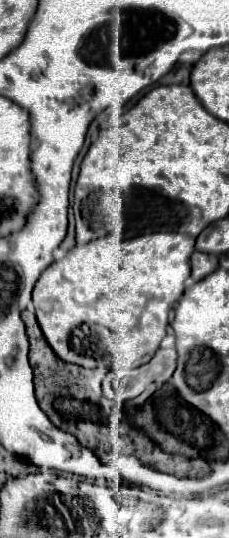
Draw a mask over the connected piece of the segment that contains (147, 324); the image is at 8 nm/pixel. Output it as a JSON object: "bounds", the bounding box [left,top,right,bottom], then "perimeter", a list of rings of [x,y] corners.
{"bounds":[32,232,194,368],"perimeter":[[[154,232],[120,240],[118,236],[104,236],[84,246],[74,246],[68,254],[52,262],[38,278],[32,302],[38,324],[58,358],[84,368],[108,366],[112,368],[116,356],[122,352],[122,364],[136,366],[158,350],[160,340],[168,330],[168,312],[180,300],[190,278],[190,256],[194,252],[194,238],[180,232]]]}

